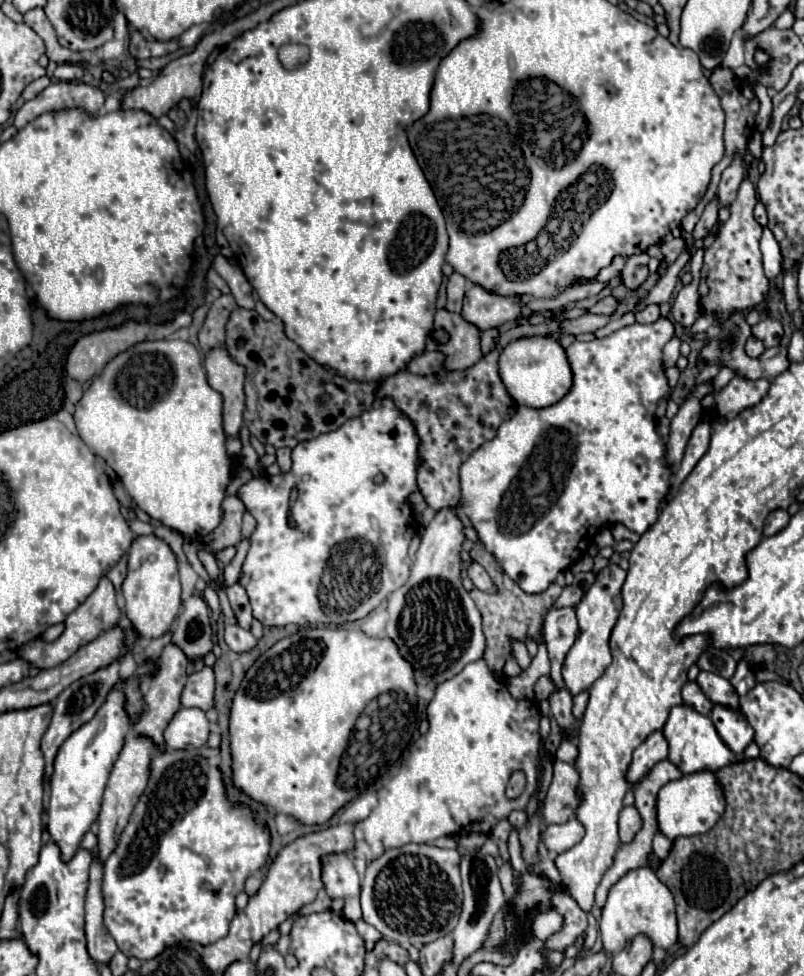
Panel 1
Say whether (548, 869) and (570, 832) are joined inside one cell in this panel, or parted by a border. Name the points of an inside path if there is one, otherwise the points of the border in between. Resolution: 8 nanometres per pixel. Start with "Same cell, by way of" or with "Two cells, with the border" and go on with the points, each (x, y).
Two cells, with the border (541, 837), (543, 837), (544, 842), (546, 843), (546, 848), (548, 848), (549, 852), (554, 856)

